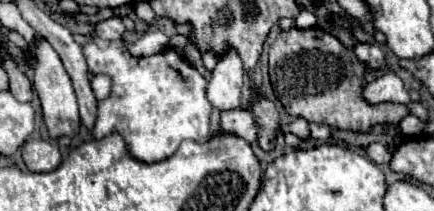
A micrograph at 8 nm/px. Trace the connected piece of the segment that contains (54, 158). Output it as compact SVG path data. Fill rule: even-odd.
M28 140L22 146L22 158L30 172L52 172L60 164L60 152L46 140Z

